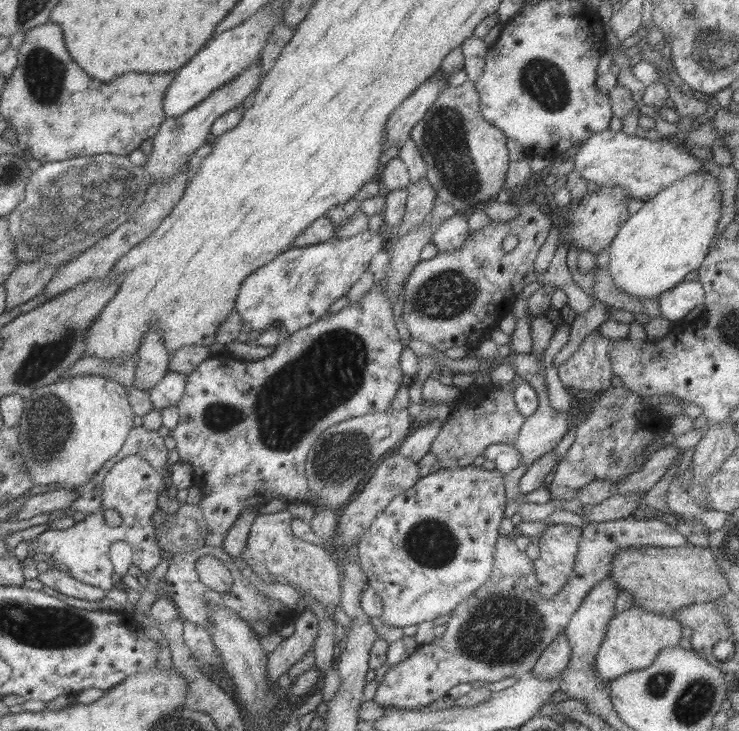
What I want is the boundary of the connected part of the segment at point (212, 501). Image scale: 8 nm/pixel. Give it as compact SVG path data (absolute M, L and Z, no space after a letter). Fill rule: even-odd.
M376 275L376 279L372 288L359 298L354 304L349 303L339 312L335 314L327 313L319 320L305 326L301 330L293 332L293 334L282 336L273 352L261 360L242 362L239 359L231 360L231 358L217 358L211 356L200 362L188 375L184 378L184 391L176 405L178 411L178 422L170 435L175 441L175 450L181 462L186 462L193 469L193 483L200 485L203 491L202 499L197 504L198 516L204 519L206 523L206 533L201 536L200 543L212 547L221 547L224 534L233 524L233 521L239 516L239 513L246 508L263 507L265 504L276 499L282 499L287 502L305 503L310 500L310 495L306 474L304 473L304 462L308 455L309 447L314 440L323 434L324 431L333 424L341 423L343 420L362 416L363 414L379 413L388 410L393 400L393 395L397 392L397 387L401 384L402 372L398 367L399 356L403 346L399 342L397 328L395 328L395 320L393 320L392 306L389 304L389 298L381 288L380 275Z

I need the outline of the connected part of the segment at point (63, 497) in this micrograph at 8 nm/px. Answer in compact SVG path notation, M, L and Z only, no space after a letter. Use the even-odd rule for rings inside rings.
M61 488L55 491L46 491L41 494L30 496L21 508L16 510L14 518L17 520L27 520L37 514L50 513L53 510L63 510L69 508L71 501L76 497L76 492L71 489Z

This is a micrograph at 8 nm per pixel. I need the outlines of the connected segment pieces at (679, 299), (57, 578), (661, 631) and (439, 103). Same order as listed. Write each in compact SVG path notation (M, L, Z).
M697 280L675 284L671 290L659 294L656 298L660 318L677 324L685 321L687 314L696 306L703 304L703 287Z
M48 568L36 577L42 585L56 590L58 596L69 596L81 600L101 600L106 591L75 580L69 573Z
M632 604L626 610L615 612L609 620L594 658L594 668L599 676L610 681L626 672L645 668L653 662L658 650L678 645L681 628L682 624L673 617L667 618Z
M465 81L461 86L446 86L428 106L424 117L410 130L410 139L415 143L426 164L428 185L435 191L436 198L462 213L469 206L479 209L485 202L495 199L506 177L509 157L505 147L506 136L496 126L487 122L481 114L479 99L474 84Z

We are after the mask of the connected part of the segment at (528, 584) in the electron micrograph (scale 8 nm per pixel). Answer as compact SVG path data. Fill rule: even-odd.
M663 515L642 520L629 516L610 521L591 521L585 523L581 531L582 536L578 540L578 551L572 571L550 599L540 597L538 593L538 582L532 561L515 546L513 540L505 535L499 535L492 552L493 568L487 580L449 612L447 626L441 636L435 637L429 644L418 645L407 658L394 664L384 674L372 698L373 702L382 708L395 706L398 709L411 710L424 707L433 700L442 698L448 694L450 688L461 683L482 680L488 684L503 678L520 679L531 672L539 655L549 646L549 643L559 633L564 632L570 616L580 605L587 591L596 582L610 575L611 559L616 552L629 547L678 547L687 543L685 536L675 531L672 519Z

